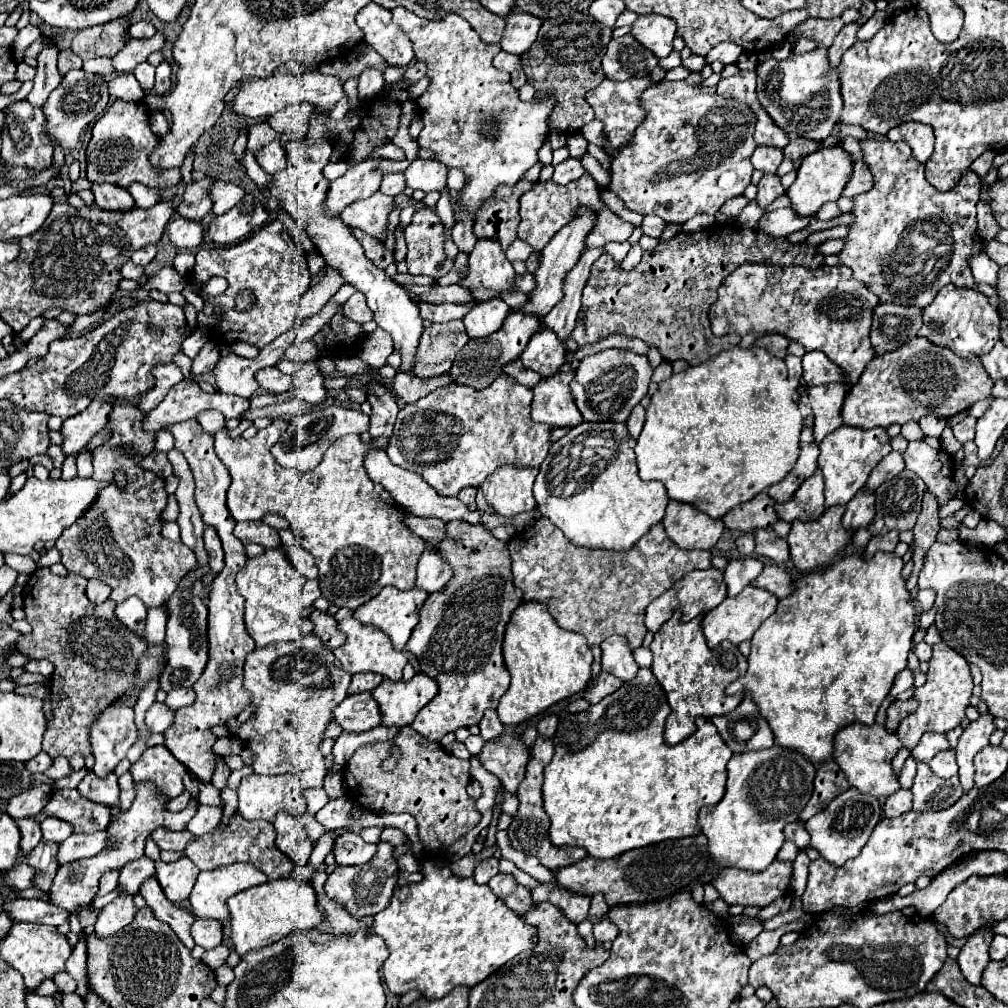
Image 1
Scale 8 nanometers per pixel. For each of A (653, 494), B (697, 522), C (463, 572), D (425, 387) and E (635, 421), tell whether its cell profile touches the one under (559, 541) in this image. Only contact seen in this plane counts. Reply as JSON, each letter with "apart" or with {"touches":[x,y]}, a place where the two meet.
{"A":{"touches":[595,548]},"B":{"touches":[679,546]},"C":{"touches":[511,572]},"D":"apart","E":"apart"}

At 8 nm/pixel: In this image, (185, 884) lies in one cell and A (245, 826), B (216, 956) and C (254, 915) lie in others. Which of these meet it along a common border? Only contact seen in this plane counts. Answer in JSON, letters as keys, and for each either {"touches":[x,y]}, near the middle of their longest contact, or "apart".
{"A":{"touches":[193,861]},"B":"apart","C":"apart"}

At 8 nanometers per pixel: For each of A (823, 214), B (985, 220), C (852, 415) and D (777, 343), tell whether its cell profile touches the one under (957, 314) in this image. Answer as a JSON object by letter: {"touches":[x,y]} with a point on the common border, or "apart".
{"A":"apart","B":"apart","C":{"touches":[946,347]},"D":"apart"}

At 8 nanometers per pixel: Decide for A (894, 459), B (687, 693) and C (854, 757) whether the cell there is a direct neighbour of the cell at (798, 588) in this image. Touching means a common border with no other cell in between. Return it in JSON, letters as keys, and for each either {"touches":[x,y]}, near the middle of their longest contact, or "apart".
{"A":"apart","B":{"touches":[736,680]},"C":{"touches":[842,728]}}

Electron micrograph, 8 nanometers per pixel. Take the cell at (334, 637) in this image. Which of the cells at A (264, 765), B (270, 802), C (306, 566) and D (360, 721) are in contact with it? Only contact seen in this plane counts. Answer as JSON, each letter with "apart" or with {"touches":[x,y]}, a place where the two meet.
{"A":{"touches":[321,641]},"B":"apart","C":"apart","D":"apart"}

